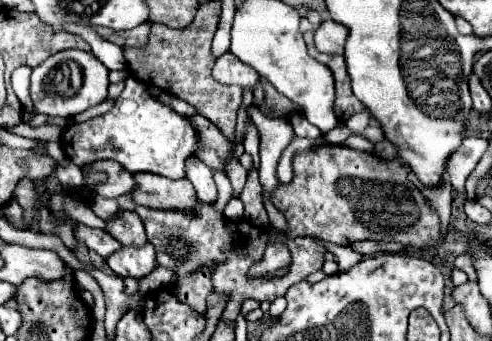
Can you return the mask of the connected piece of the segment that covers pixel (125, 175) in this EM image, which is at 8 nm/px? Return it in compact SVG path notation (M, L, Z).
M95 160L89 162L85 166L81 166L83 176L91 176L97 172L107 174L105 182L93 184L93 192L99 196L107 196L107 198L117 198L121 194L129 194L129 190L135 186L133 174L127 172L119 162L115 160Z

